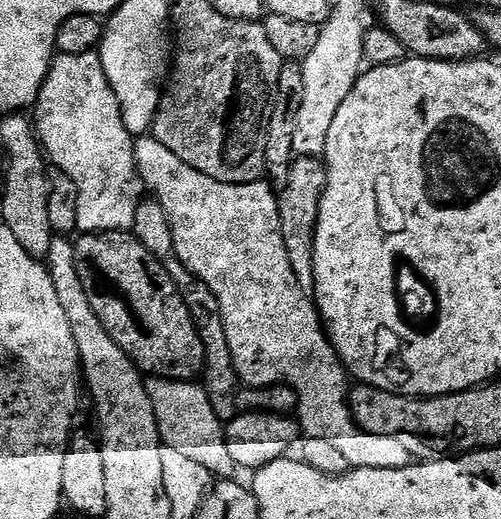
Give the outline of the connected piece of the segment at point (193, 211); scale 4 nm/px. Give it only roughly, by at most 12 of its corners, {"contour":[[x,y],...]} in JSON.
{"contour":[[151,137],[140,182],[218,297],[241,384],[300,398],[349,468],[413,466],[361,431],[286,257],[267,182],[223,183]]}

